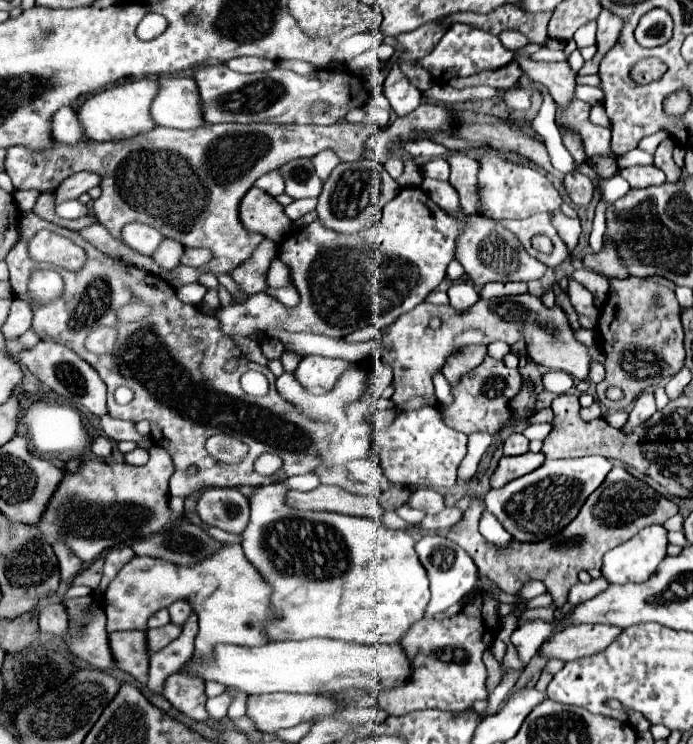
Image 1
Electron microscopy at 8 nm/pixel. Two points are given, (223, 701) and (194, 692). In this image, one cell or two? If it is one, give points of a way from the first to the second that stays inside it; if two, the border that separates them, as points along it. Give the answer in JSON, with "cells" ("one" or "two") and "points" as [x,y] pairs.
{"cells":"two","points":[[209,699],[206,704],[206,710],[207,713],[210,715],[210,721]]}

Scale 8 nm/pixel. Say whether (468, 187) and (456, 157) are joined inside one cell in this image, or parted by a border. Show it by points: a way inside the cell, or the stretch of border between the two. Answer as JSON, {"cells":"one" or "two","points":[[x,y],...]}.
{"cells":"one","points":[[461,173]]}

